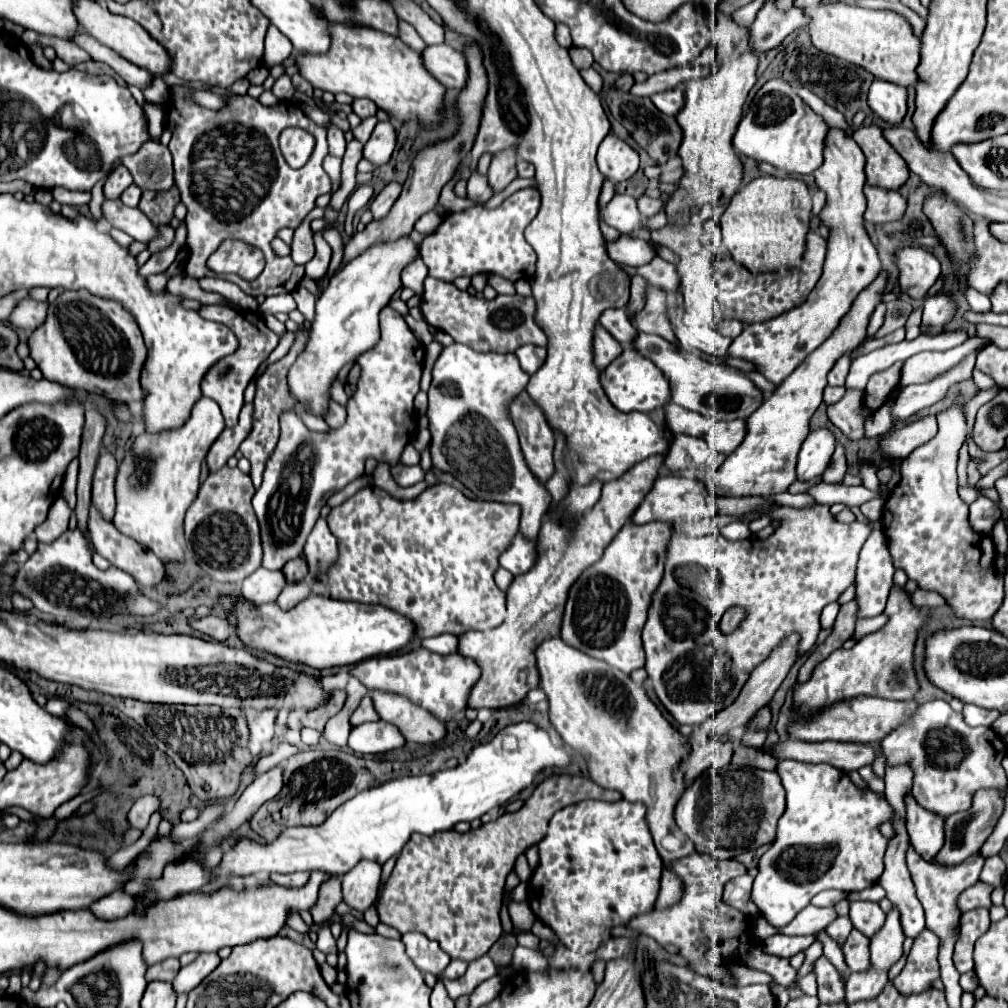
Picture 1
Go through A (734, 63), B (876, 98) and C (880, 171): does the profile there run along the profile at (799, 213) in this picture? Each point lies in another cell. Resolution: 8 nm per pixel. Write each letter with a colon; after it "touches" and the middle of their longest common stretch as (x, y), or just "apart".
A: touches (734, 193)
B: apart
C: apart

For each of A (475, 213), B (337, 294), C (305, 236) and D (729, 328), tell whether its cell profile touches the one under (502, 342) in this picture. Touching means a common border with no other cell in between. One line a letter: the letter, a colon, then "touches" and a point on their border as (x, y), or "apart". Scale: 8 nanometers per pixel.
A: touches (439, 278)
B: apart
C: apart
D: apart

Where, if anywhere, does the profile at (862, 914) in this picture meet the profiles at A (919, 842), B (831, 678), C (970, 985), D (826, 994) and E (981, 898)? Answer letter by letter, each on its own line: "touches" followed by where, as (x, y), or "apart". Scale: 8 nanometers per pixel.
A: apart
B: apart
C: apart
D: apart
E: apart

